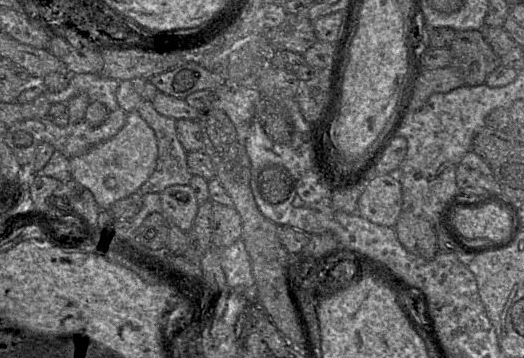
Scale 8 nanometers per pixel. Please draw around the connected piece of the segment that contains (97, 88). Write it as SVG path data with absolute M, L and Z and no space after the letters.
M94 73L70 74L68 86L59 92L45 91L45 95L52 103L67 103L73 96L86 93L90 101L103 103L109 112L119 108L116 99L116 91L119 86L118 80L107 78Z

